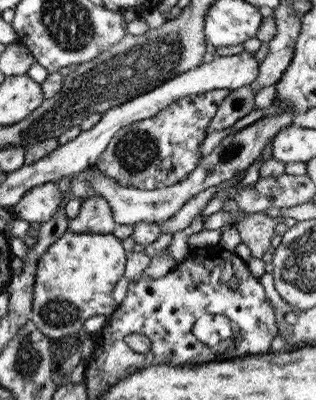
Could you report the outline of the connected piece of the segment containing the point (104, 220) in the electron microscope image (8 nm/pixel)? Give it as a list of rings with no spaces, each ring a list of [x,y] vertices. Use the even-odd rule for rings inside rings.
[[[92,196],[81,201],[79,214],[70,220],[68,230],[75,233],[108,234],[115,225],[106,200],[100,196]]]

